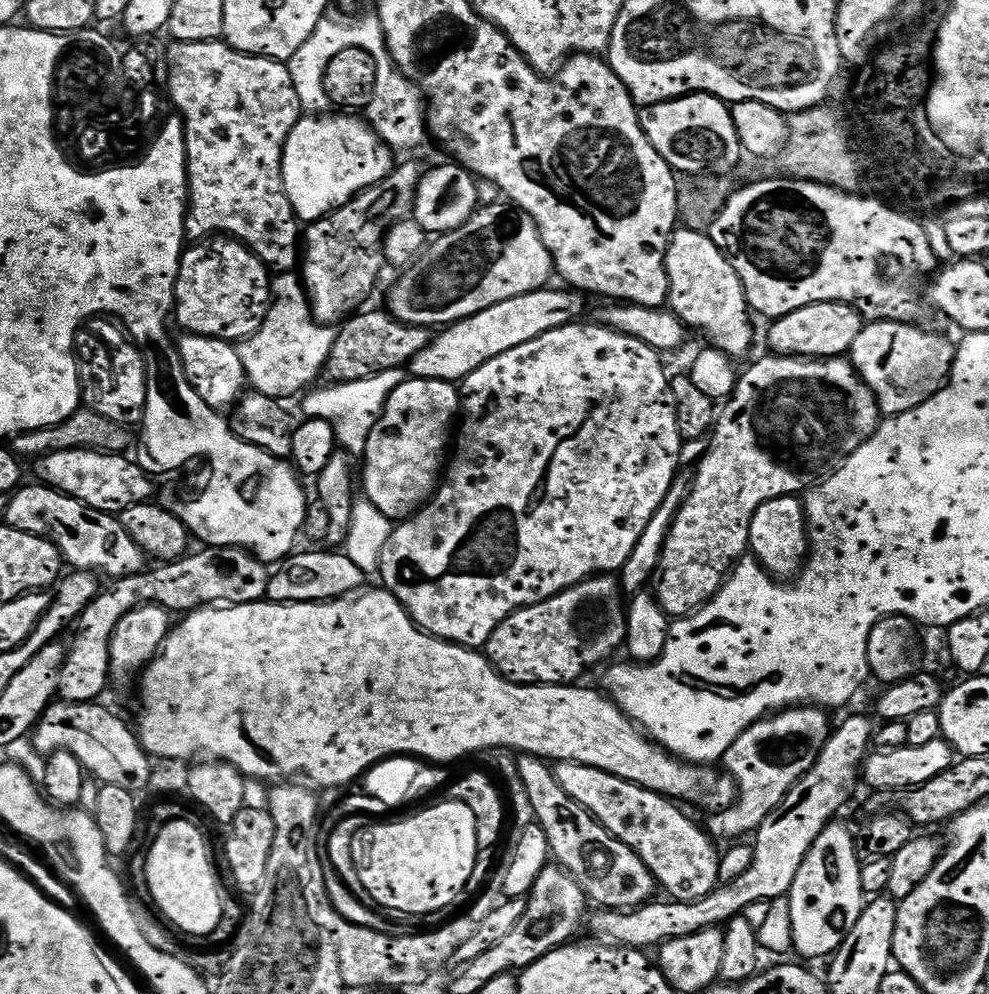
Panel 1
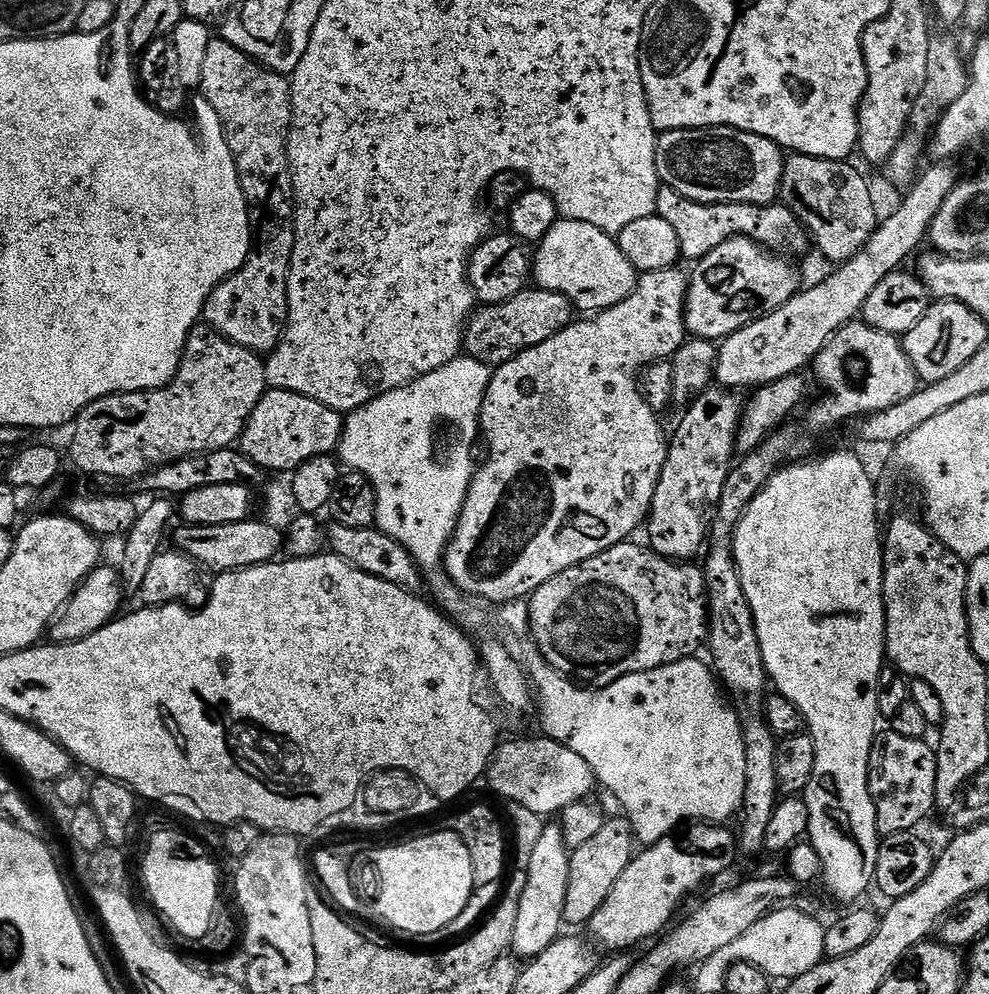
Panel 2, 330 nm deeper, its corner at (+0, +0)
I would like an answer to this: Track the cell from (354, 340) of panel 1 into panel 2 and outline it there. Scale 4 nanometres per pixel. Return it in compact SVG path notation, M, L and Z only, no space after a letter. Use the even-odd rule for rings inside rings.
M529 286L506 302L477 307L468 317L468 326L464 329L463 351L478 362L499 366L510 362L527 348L542 346L542 342L554 338L554 334L566 330L566 326L573 323L572 303L562 294L554 290Z

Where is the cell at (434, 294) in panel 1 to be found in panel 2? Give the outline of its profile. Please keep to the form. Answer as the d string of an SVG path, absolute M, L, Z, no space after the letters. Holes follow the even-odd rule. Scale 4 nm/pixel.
M563 218L557 219L552 229L535 245L532 274L535 287L562 294L572 303L573 309L580 311L581 308L584 314L605 312L610 306L618 306L618 302L625 300L636 289L638 279L630 258L622 254L619 243L609 233L598 230L598 226L590 226L590 222L574 222Z

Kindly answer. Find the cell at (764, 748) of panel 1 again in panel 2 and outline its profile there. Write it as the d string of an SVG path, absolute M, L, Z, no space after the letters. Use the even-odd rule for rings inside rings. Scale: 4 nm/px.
M707 822L697 823L681 840L676 840L675 835L662 838L659 843L643 849L644 853L633 855L632 861L622 870L622 878L614 882L614 890L610 890L610 898L594 914L592 921L586 925L587 931L592 931L591 939L601 949L609 948L612 954L621 950L632 950L635 944L643 940L659 937L664 927L672 920L672 915L680 908L680 903L687 898L691 892L696 892L707 880L720 876L736 860L736 844L738 848L738 836L728 829L728 826L717 826Z

